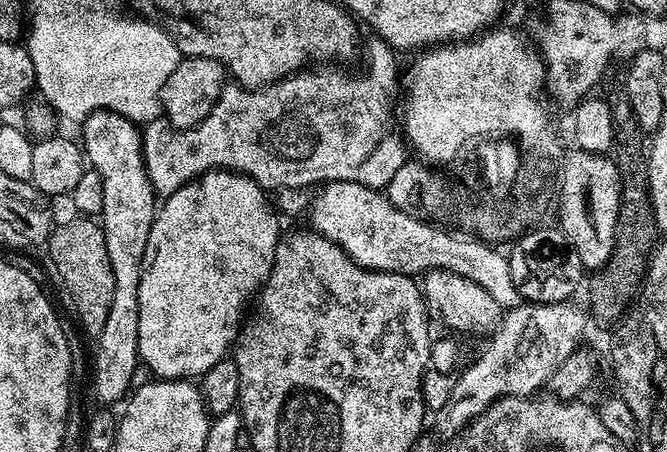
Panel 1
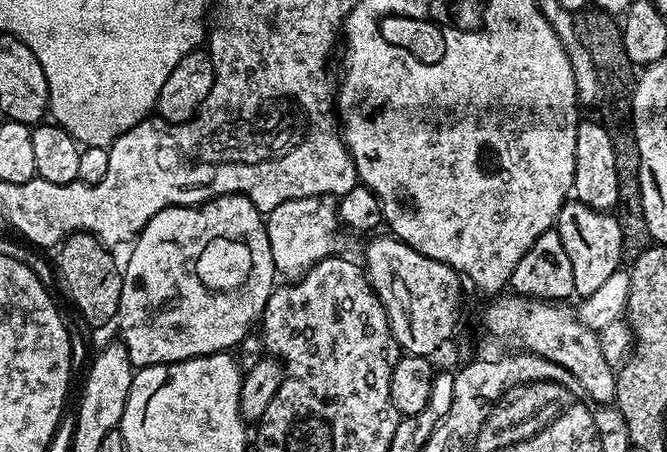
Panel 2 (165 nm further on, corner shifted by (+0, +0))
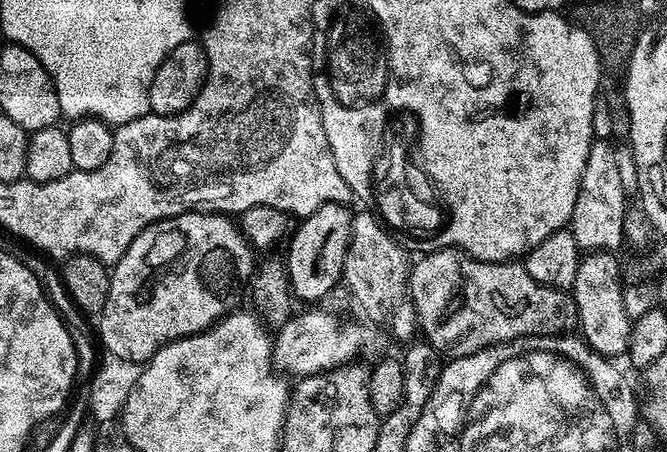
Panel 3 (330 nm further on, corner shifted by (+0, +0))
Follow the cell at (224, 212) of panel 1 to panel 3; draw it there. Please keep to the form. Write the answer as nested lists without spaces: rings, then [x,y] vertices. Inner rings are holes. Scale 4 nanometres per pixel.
[[[186,212],[183,216],[169,216],[166,220],[160,220],[156,224],[149,224],[142,230],[142,234],[138,234],[138,238],[134,238],[134,242],[130,242],[130,246],[126,250],[126,254],[122,254],[122,258],[111,269],[110,272],[110,290],[106,298],[106,306],[98,314],[100,320],[100,340],[104,343],[104,348],[115,359],[120,362],[127,362],[137,366],[143,365],[151,360],[154,353],[162,346],[166,346],[175,340],[181,340],[187,336],[197,336],[199,332],[207,332],[213,324],[224,319],[225,316],[237,311],[240,296],[236,291],[240,288],[240,283],[251,281],[254,271],[254,263],[252,264],[252,255],[254,249],[248,243],[248,239],[244,237],[243,231],[238,227],[235,219],[229,218],[224,214],[213,214],[210,212]]]

